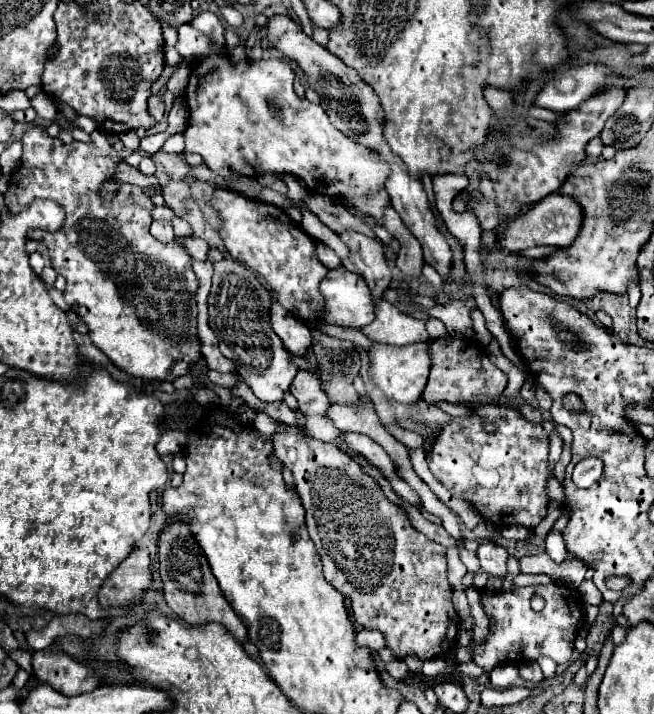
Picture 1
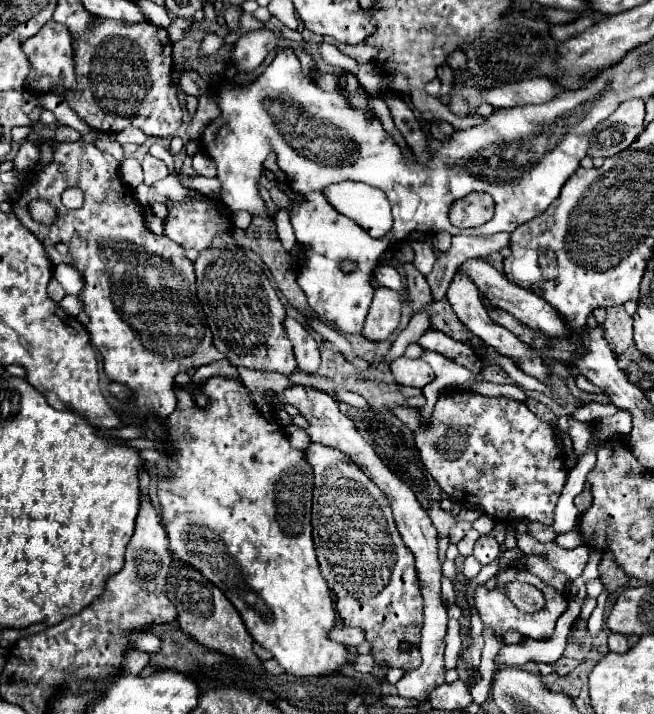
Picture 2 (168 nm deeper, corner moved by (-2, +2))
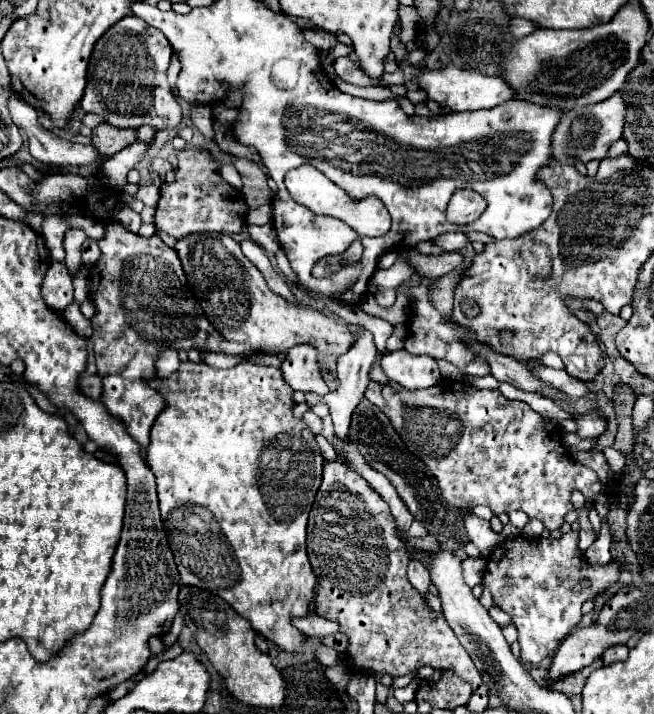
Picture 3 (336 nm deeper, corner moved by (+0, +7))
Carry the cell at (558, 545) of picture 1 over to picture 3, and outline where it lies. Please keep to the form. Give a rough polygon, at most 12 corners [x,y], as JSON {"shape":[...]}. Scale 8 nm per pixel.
{"shape":[[596,408],[576,418],[582,440],[606,432],[608,420]]}

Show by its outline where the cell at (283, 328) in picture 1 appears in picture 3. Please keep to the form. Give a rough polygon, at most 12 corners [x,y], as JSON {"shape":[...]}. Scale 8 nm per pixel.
{"shape":[[312,344],[290,348],[286,382],[300,392],[326,394]]}

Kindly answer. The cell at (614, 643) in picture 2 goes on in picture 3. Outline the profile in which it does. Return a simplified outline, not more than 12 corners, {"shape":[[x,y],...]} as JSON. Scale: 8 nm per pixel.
{"shape":[[618,644],[606,648],[602,654],[604,664],[628,658],[628,646]]}

